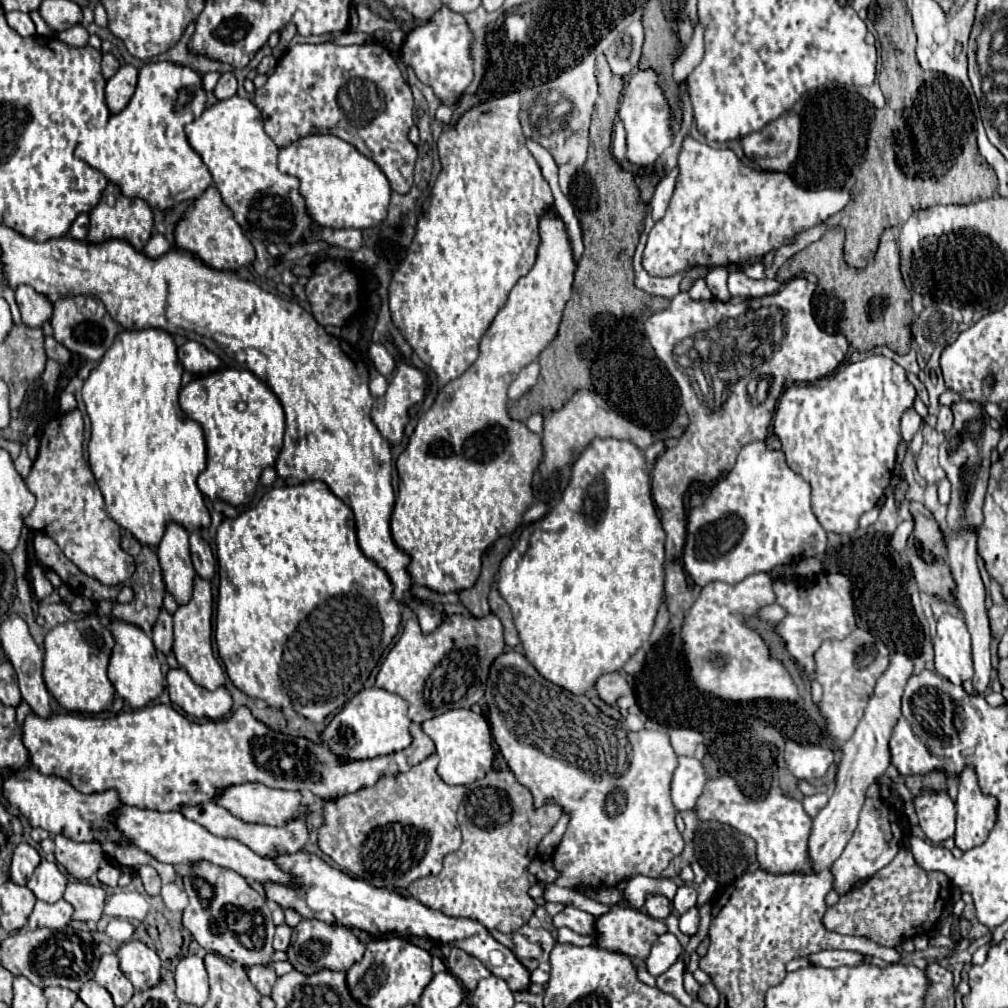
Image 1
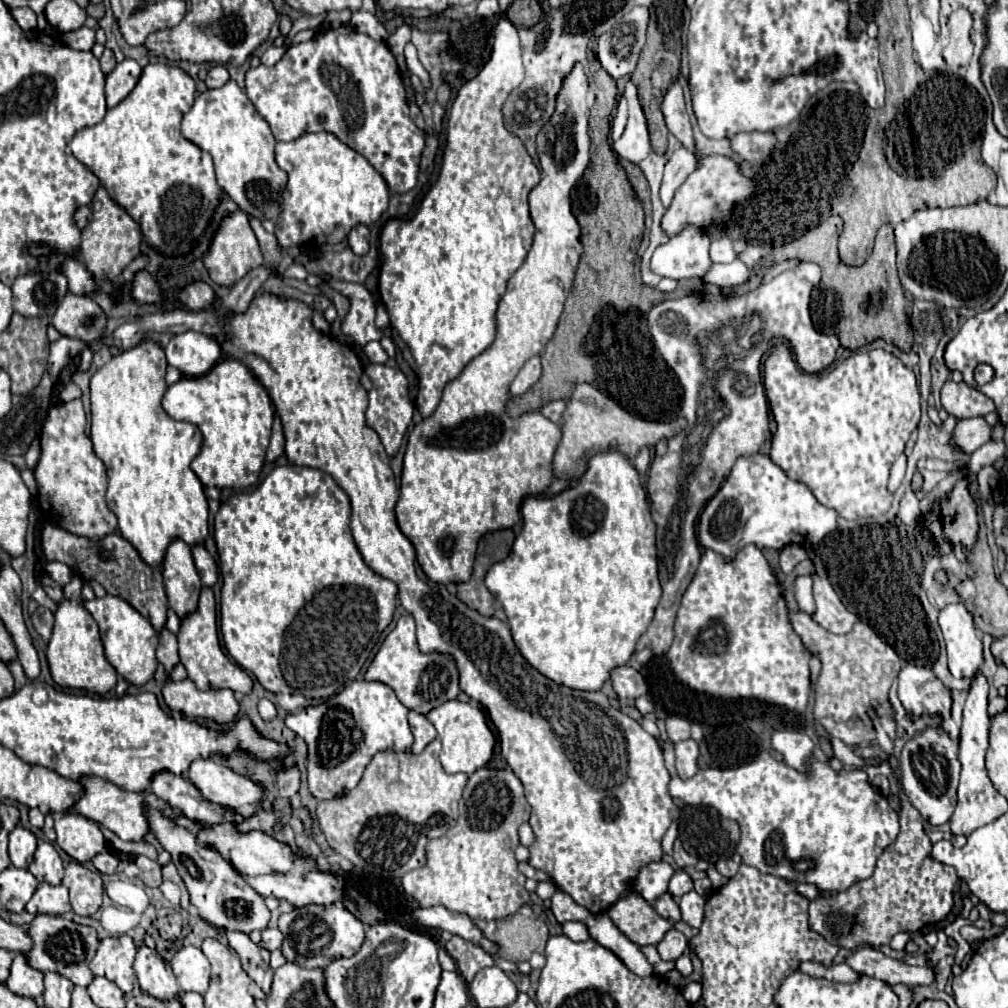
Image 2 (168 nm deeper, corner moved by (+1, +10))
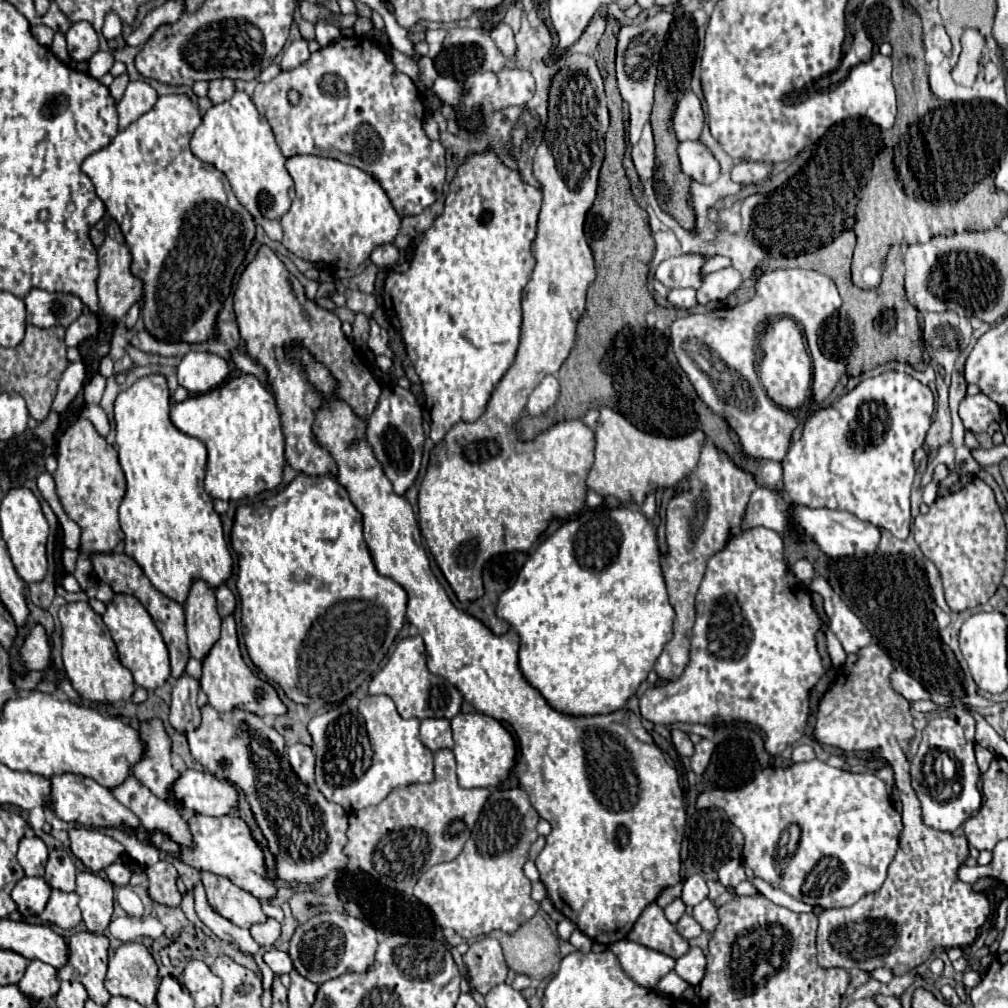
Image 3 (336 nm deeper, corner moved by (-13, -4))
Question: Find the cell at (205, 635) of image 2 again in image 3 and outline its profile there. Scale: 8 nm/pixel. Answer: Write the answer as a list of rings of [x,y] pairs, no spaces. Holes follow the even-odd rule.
[[[228,616],[222,620],[222,634],[218,642],[212,646],[212,650],[202,660],[202,676],[200,676],[200,688],[208,696],[208,704],[216,708],[218,712],[228,712],[232,708],[248,710],[256,716],[280,716],[286,714],[286,706],[280,702],[274,686],[270,686],[266,680],[258,678],[242,660],[238,638],[236,638],[236,624],[234,618]]]

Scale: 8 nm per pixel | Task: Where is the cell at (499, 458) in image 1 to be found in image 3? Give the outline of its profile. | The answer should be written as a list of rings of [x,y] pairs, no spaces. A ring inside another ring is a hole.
[[[570,54],[564,58],[562,62],[562,68],[556,72],[556,78],[552,82],[552,90],[550,90],[550,102],[548,102],[548,128],[544,132],[544,140],[542,144],[538,146],[536,150],[536,156],[534,156],[534,176],[538,178],[538,182],[542,184],[542,210],[540,210],[540,218],[538,218],[538,236],[532,244],[532,256],[536,258],[536,268],[534,268],[534,274],[530,278],[530,282],[526,284],[524,288],[524,298],[522,298],[522,334],[520,334],[520,346],[518,346],[518,352],[516,352],[516,360],[514,364],[508,368],[508,372],[502,376],[502,380],[496,384],[496,388],[492,390],[492,396],[488,400],[488,406],[484,410],[484,414],[474,420],[474,422],[460,422],[456,426],[450,428],[450,432],[446,434],[446,438],[434,448],[432,452],[432,460],[428,462],[428,470],[424,474],[424,480],[420,484],[420,492],[418,492],[418,506],[420,506],[420,514],[418,514],[418,526],[420,526],[420,532],[422,532],[422,538],[426,540],[426,546],[428,550],[432,552],[438,568],[442,570],[442,574],[446,576],[450,588],[454,590],[454,594],[458,596],[460,602],[466,602],[466,600],[476,600],[484,594],[484,586],[482,586],[482,568],[484,568],[484,562],[488,562],[492,556],[496,554],[504,554],[504,552],[526,552],[534,542],[536,538],[546,530],[548,526],[548,520],[552,518],[568,518],[572,514],[578,514],[584,506],[584,496],[586,496],[586,486],[584,486],[584,480],[586,480],[586,474],[594,462],[594,432],[584,426],[582,420],[572,420],[572,422],[560,422],[560,424],[554,424],[550,430],[546,430],[544,434],[536,436],[534,442],[520,442],[518,436],[516,436],[516,428],[514,424],[518,422],[520,418],[520,412],[524,410],[526,406],[526,400],[530,396],[530,392],[544,380],[546,374],[558,374],[558,368],[562,366],[562,362],[568,358],[572,346],[574,346],[574,338],[576,338],[576,322],[578,322],[578,304],[576,304],[576,298],[582,296],[582,302],[586,300],[586,290],[588,286],[594,282],[594,256],[592,256],[592,250],[586,242],[586,236],[584,236],[584,218],[586,218],[586,212],[590,210],[594,198],[596,198],[596,188],[598,188],[598,174],[600,174],[600,166],[602,166],[602,160],[604,160],[604,134],[608,130],[608,108],[606,108],[606,96],[604,96],[604,84],[602,84],[602,76],[600,76],[600,70],[594,62],[592,56],[586,56],[586,54]]]

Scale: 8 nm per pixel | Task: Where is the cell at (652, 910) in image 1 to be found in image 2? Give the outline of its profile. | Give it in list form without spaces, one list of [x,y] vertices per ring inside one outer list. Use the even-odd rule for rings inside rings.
[[[670,894],[660,896],[660,898],[654,902],[654,910],[656,910],[662,918],[666,918],[666,920],[670,920],[670,922],[678,922],[678,920],[680,920],[680,908],[678,908],[678,904],[674,902],[674,898],[672,898]]]

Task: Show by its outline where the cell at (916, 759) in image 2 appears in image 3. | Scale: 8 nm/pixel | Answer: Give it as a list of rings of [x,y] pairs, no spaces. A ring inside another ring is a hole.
[[[938,716],[930,720],[922,732],[920,748],[910,764],[912,788],[922,804],[922,820],[926,826],[944,832],[956,832],[966,818],[980,808],[980,770],[974,758],[974,744],[964,738],[964,730],[956,718]]]

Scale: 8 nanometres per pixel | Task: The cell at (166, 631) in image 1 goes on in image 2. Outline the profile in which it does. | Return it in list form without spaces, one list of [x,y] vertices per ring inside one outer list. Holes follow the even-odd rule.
[[[162,630],[160,632],[160,646],[156,650],[156,658],[158,662],[164,666],[164,672],[166,672],[166,678],[170,680],[170,672],[176,664],[180,664],[180,658],[178,658],[178,644],[176,644],[176,636],[170,632],[170,630]]]

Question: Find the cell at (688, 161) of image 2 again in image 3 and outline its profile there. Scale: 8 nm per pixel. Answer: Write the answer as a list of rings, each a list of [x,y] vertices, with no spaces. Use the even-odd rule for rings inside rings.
[[[682,142],[678,148],[684,174],[700,184],[712,184],[718,180],[718,160],[702,146],[702,142]]]

